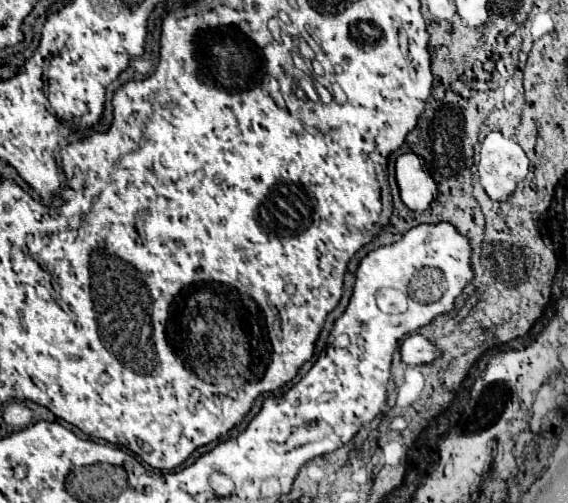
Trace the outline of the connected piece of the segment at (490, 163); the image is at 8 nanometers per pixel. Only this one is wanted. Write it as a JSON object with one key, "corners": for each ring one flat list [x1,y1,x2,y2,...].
{"corners":[[491,131,485,141,481,143,481,151,479,151,479,177,481,177,481,185,485,189,485,193,497,201,497,203,505,203,519,181,525,179,527,169,529,169,529,159,525,155,525,151,513,141,503,137,499,131]]}

